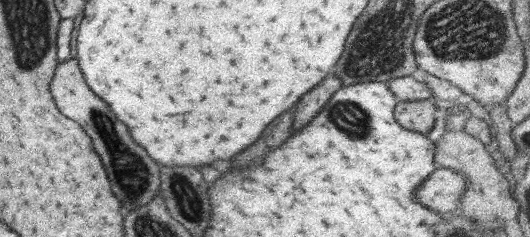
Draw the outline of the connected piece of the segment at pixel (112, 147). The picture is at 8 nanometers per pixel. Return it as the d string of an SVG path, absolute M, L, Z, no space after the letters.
M69 58L59 62L51 81L51 95L55 99L55 105L61 115L67 119L73 119L83 127L83 131L91 137L93 149L99 155L107 177L111 185L111 193L119 199L121 215L125 217L130 211L141 206L147 206L155 197L158 197L159 188L159 165L147 157L147 153L133 143L129 137L127 127L111 115L107 103L103 103L97 95L89 91L85 85L82 73L78 67L77 60Z

